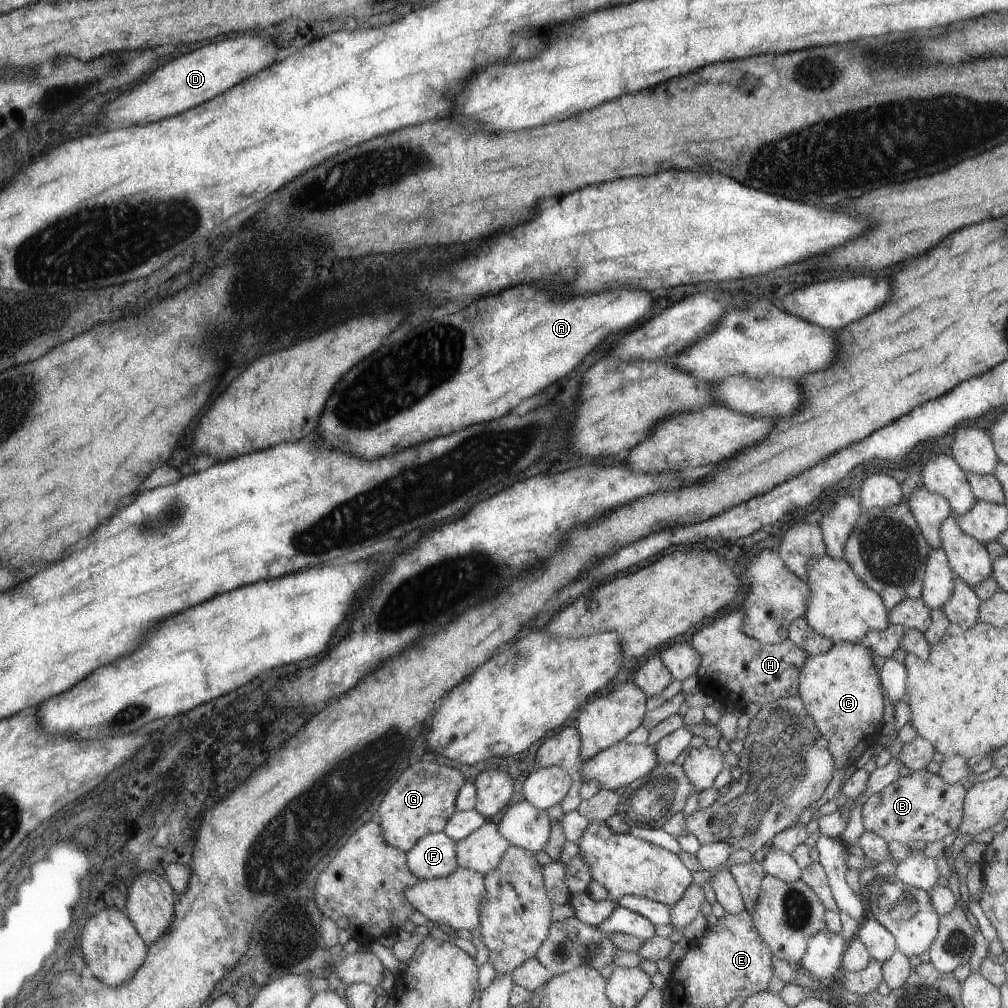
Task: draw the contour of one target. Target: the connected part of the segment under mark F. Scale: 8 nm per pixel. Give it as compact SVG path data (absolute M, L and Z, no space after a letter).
M442 830L422 836L406 852L407 868L419 879L436 879L457 868L457 844Z

